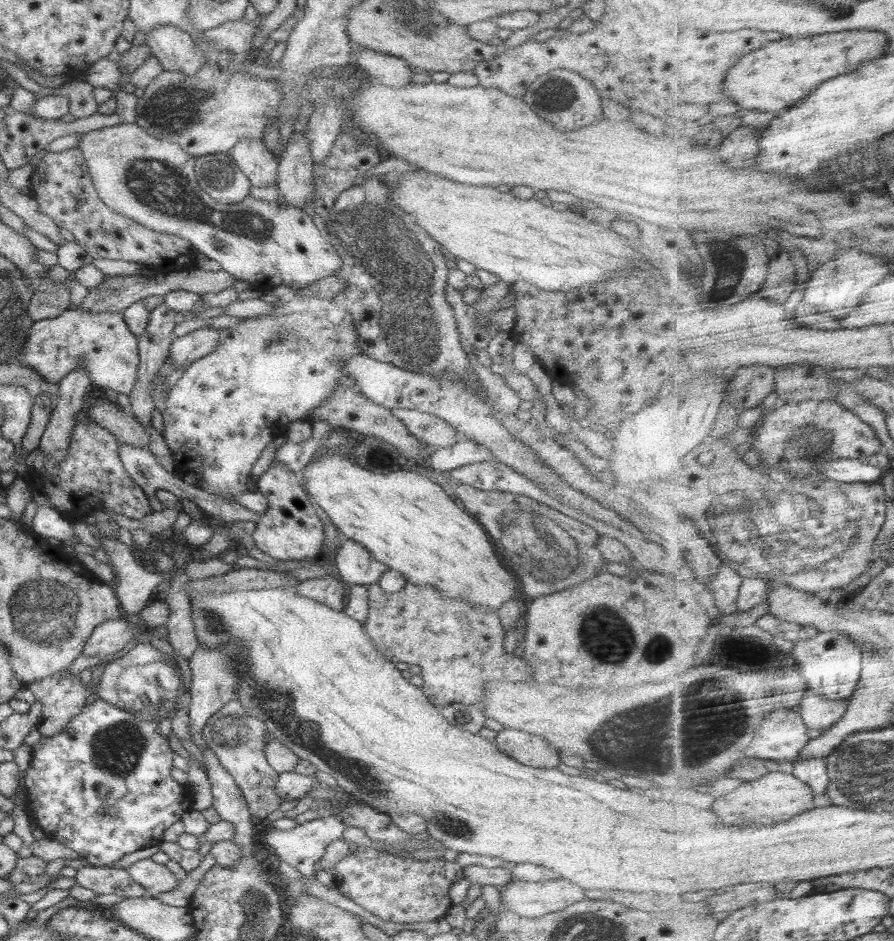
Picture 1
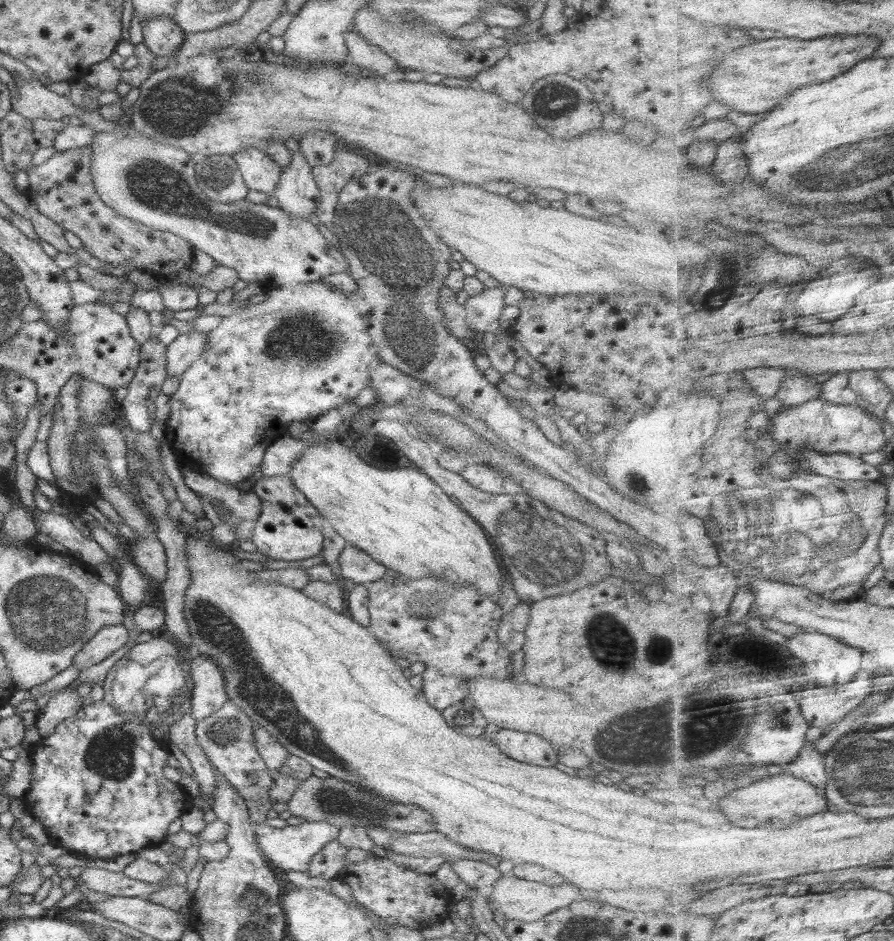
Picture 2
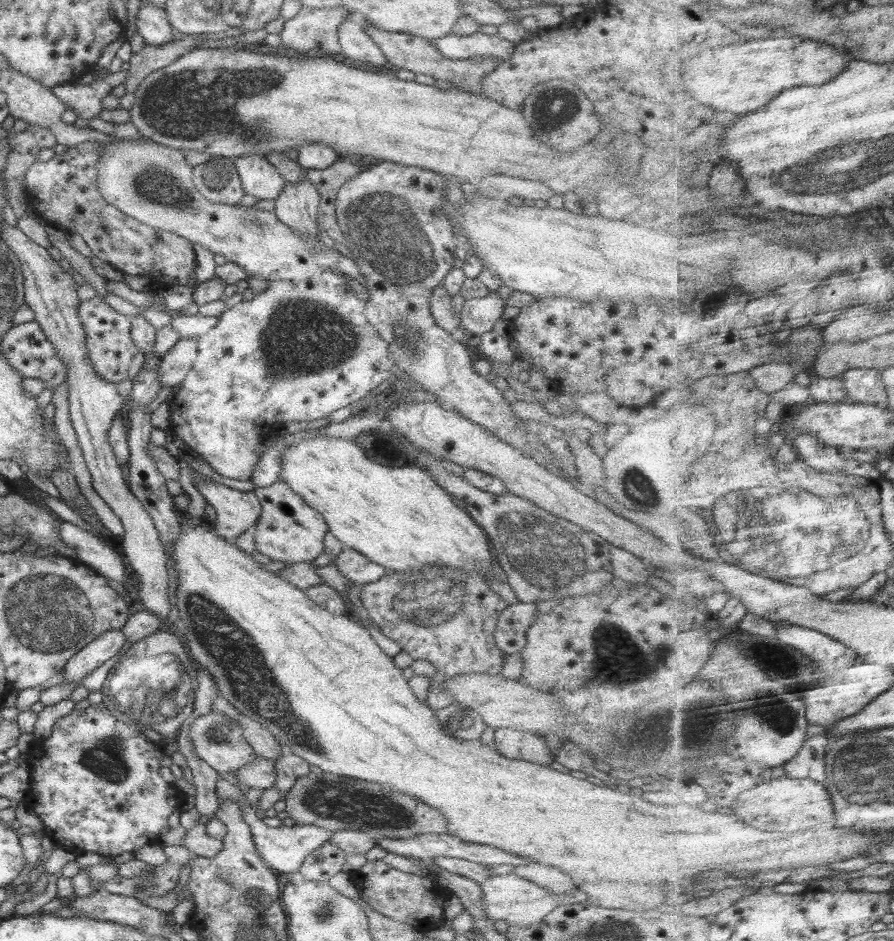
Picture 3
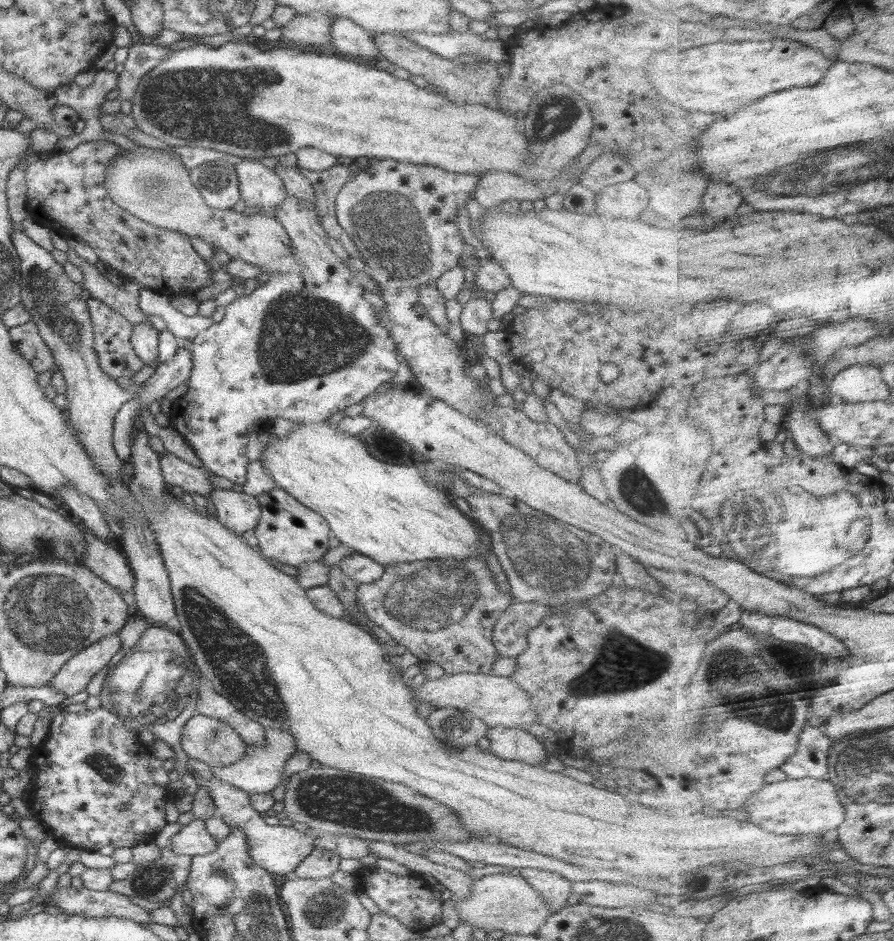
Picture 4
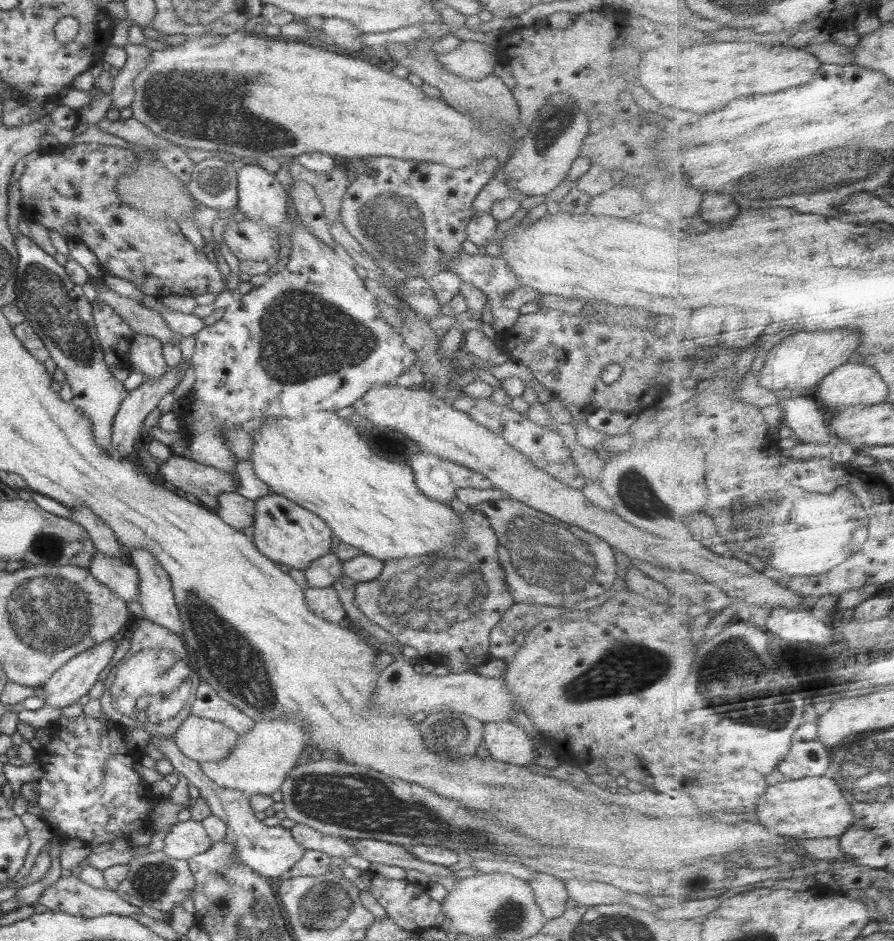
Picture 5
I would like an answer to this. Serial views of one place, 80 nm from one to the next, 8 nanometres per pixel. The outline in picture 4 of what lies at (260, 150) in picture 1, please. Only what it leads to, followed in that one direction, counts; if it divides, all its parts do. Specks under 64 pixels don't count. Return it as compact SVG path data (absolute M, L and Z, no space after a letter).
M244 159L235 164L241 198L247 206L256 206L258 213L275 218L277 208L287 198L283 180L260 161Z

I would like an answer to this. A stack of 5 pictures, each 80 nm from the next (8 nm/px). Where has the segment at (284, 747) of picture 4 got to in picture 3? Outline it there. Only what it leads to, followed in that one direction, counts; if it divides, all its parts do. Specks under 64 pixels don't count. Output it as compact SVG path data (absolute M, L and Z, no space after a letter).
M256 756L256 760L250 765L238 768L234 773L236 785L256 788L256 790L266 790L272 788L276 783L275 764L278 759L262 759Z

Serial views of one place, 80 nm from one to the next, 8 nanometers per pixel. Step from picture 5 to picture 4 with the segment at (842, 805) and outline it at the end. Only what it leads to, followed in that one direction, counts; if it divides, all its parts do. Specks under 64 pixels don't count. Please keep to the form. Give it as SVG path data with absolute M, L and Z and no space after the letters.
M801 778L788 779L784 782L770 783L766 785L764 790L756 792L748 800L748 806L745 806L744 811L748 812L750 822L770 830L770 832L780 832L780 834L810 834L816 833L819 835L835 836L840 828L840 825L846 820L846 806L842 806L840 802L840 794L838 786L827 779L818 778Z

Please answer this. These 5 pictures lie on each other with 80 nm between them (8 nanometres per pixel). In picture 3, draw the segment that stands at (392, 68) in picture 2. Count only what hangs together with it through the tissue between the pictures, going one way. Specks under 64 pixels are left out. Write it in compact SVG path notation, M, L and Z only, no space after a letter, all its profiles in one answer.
M347 18L338 29L338 40L342 46L341 58L353 62L391 67L378 45L366 34L365 28Z

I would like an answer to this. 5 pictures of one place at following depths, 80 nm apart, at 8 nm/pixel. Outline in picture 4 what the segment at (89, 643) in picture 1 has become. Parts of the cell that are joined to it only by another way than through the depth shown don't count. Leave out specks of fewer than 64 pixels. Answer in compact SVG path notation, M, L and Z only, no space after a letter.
M116 633L105 636L69 658L48 685L65 698L86 690L90 679L120 655L121 640Z

